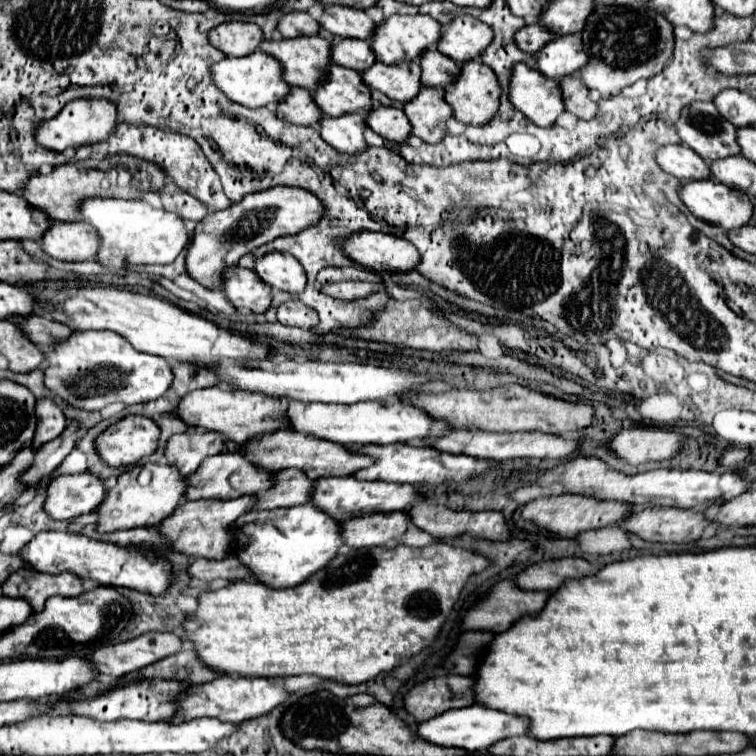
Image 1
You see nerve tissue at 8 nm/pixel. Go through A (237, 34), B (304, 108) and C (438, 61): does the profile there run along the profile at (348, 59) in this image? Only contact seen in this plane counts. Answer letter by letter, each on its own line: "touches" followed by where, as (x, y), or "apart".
A: apart
B: apart
C: apart

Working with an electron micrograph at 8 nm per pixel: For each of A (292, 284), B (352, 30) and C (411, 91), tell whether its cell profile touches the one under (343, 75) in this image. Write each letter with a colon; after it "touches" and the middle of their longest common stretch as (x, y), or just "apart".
A: apart
B: apart
C: touches (363, 82)

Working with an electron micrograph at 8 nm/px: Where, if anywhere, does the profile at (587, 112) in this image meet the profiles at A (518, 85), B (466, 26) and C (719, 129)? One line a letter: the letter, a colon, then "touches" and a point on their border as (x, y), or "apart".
A: touches (562, 98)
B: apart
C: apart

